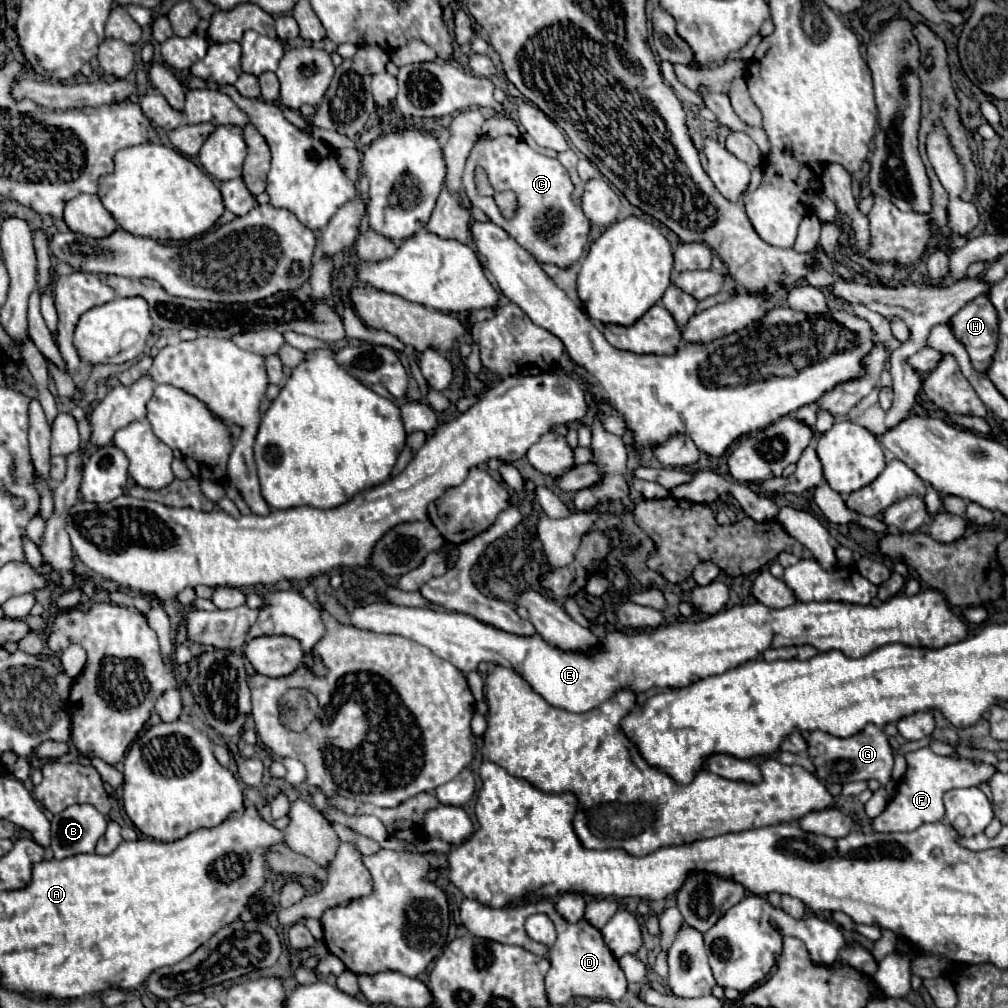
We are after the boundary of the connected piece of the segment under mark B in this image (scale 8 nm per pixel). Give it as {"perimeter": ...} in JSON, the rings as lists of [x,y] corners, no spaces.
{"perimeter":[[[72,805],[54,815],[52,823],[52,855],[66,859],[78,853],[94,853],[96,841],[104,835],[108,819],[92,805]]]}

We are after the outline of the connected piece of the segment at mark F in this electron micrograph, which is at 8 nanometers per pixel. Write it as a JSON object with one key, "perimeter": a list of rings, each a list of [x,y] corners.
{"perimeter":[[[924,747],[912,753],[906,753],[908,769],[904,777],[900,779],[900,787],[896,795],[888,801],[886,809],[872,819],[872,829],[880,833],[890,833],[890,831],[914,831],[924,823],[930,821],[942,821],[944,819],[944,805],[942,805],[942,795],[956,785],[960,787],[972,787],[972,785],[982,785],[988,783],[990,777],[996,773],[994,765],[988,763],[976,763],[972,759],[962,759],[962,757],[942,757],[936,755],[932,749]]]}

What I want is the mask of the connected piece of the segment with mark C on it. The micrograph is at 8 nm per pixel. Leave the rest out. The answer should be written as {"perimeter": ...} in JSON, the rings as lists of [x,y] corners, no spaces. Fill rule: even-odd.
{"perimeter":[[[480,137],[472,147],[466,171],[464,171],[464,191],[472,205],[480,207],[488,219],[500,225],[510,237],[518,241],[538,263],[552,263],[560,269],[570,269],[584,257],[590,237],[590,219],[580,209],[582,205],[572,199],[574,183],[568,169],[558,161],[546,155],[536,153],[518,137]],[[482,167],[488,173],[488,179],[494,191],[514,191],[518,199],[518,211],[512,217],[504,217],[492,197],[480,197],[474,189],[474,169]]]}

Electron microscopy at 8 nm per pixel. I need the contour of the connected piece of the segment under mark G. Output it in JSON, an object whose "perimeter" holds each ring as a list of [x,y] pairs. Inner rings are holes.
{"perimeter":[[[872,723],[848,739],[832,737],[822,731],[812,731],[806,737],[806,741],[808,741],[808,755],[816,765],[816,775],[824,783],[842,783],[844,785],[850,781],[878,779],[882,785],[886,785],[890,781],[894,753],[892,753],[892,747],[890,747],[884,731]]]}

